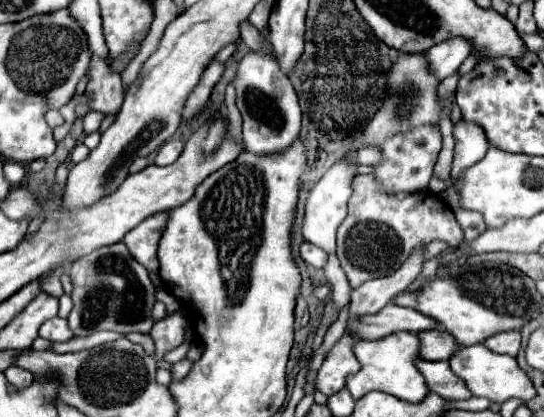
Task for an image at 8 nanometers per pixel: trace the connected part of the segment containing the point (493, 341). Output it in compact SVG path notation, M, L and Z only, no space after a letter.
M506 331L500 335L492 335L490 339L484 341L484 345L494 353L506 353L506 355L516 357L516 353L520 351L520 333L518 331Z

